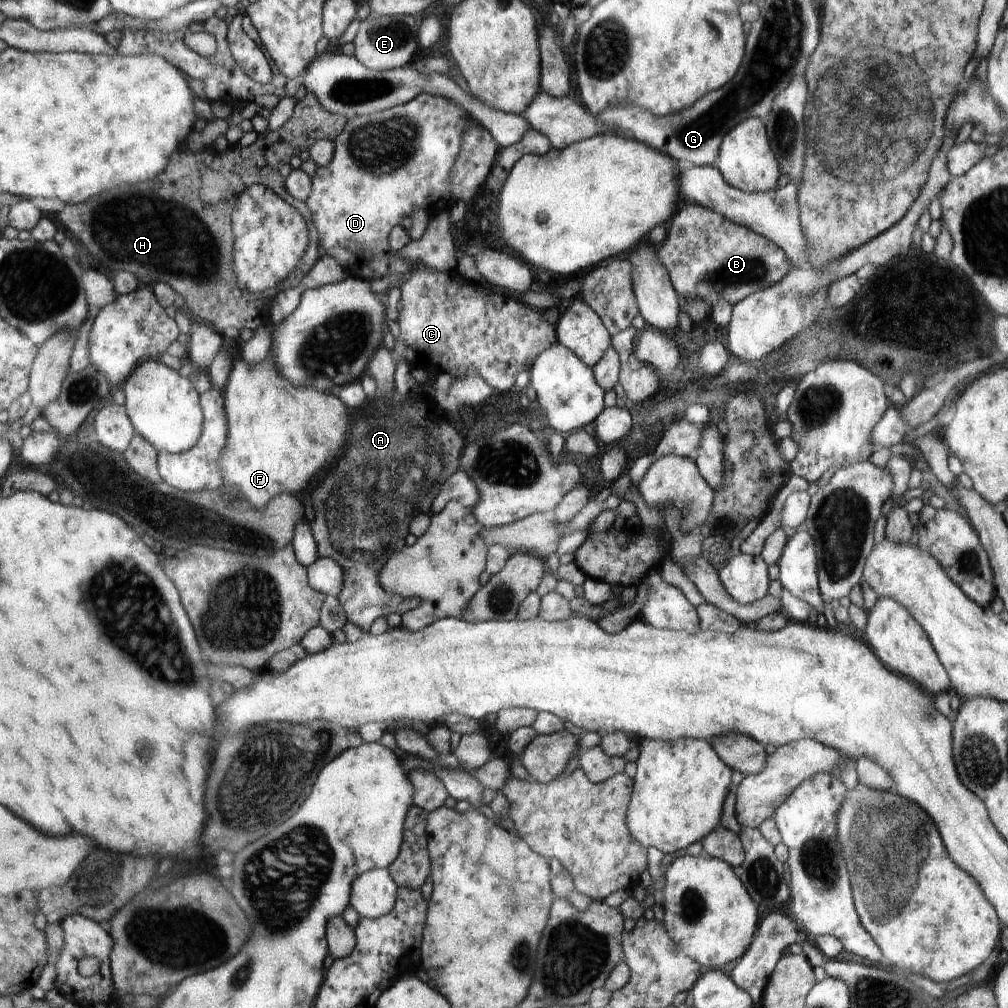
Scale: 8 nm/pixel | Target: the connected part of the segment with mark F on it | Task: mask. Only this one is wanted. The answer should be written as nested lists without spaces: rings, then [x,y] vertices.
[[[242,357],[238,359],[231,368],[223,396],[229,424],[229,440],[221,459],[222,488],[230,498],[244,497],[257,509],[263,510],[273,496],[282,492],[300,492],[318,472],[318,468],[326,468],[330,460],[334,460],[346,440],[350,418],[346,412],[347,406],[340,402],[336,391],[297,387],[279,371],[272,360],[266,359],[258,365],[250,365]]]

